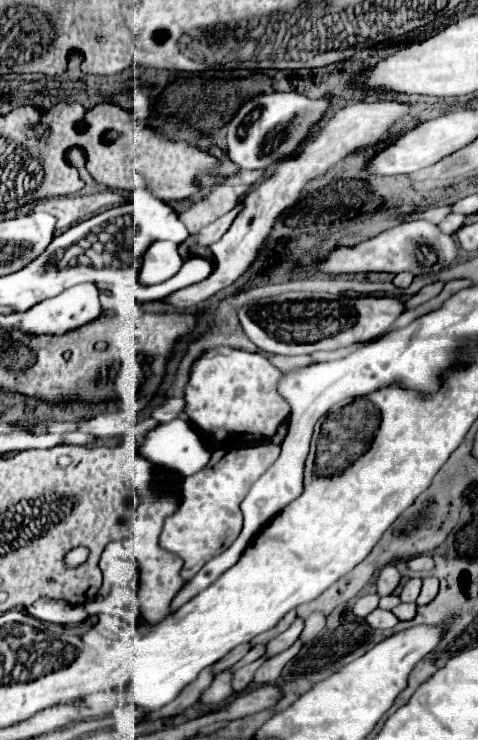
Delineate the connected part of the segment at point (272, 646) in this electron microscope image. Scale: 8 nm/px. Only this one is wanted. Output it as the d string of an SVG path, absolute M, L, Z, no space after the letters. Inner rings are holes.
M298 616L286 632L278 634L274 640L270 640L270 642L268 642L268 650L266 650L266 654L274 656L274 654L278 654L278 652L282 652L282 650L290 648L290 646L298 640L298 636L300 636L302 628L304 628L304 620Z

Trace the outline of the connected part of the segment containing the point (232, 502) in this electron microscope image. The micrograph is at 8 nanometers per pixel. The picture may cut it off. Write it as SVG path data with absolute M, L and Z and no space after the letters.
M260 442L244 448L219 448L212 453L208 466L188 476L182 486L182 504L176 514L166 518L160 534L160 544L184 560L182 578L188 582L212 556L232 546L242 530L240 502L250 492L252 484L278 458L280 446Z

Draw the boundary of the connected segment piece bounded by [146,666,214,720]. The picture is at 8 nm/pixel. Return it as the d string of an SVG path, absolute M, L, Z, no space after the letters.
M210 666L210 668L206 668L194 682L190 682L190 686L186 686L186 690L182 690L182 694L174 700L174 702L170 702L170 704L166 704L166 706L162 706L160 710L156 710L156 712L152 712L146 720L156 720L156 718L168 718L168 716L176 716L176 714L180 714L182 710L186 710L186 708L190 708L192 704L196 704L198 700L200 700L200 696L202 696L202 692L212 684L212 680L214 680L214 674L212 674L212 670L214 670L214 666Z

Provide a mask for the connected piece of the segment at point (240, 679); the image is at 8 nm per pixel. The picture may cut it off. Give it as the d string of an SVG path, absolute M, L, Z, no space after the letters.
M268 656L258 658L256 662L252 662L252 664L244 666L244 668L240 668L240 670L234 674L234 690L236 690L236 692L242 692L242 690L244 690L244 688L254 680L256 670L258 670L266 660L268 660Z

